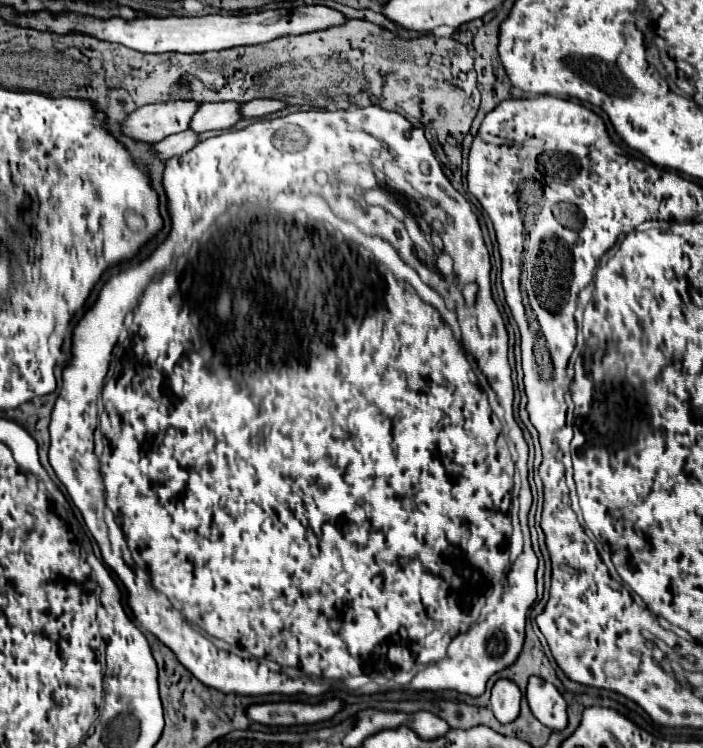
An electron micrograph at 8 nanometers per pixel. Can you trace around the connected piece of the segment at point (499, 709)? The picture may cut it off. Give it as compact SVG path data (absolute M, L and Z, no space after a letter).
M500 679L492 687L490 709L500 723L512 723L520 713L520 699L522 699L522 693L518 685L508 679Z

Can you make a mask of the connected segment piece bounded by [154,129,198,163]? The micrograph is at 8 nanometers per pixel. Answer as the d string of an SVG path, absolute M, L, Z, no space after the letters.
M188 129L188 131L170 135L170 137L166 137L164 141L156 143L156 145L154 145L154 151L158 153L160 161L164 161L164 163L166 163L168 159L172 159L172 157L182 159L182 155L188 153L188 151L196 145L196 139L198 139L198 135Z

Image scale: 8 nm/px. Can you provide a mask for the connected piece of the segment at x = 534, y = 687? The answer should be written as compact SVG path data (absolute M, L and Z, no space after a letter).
M530 677L526 699L532 715L550 731L562 731L568 725L566 699L552 683L542 681L540 677Z

